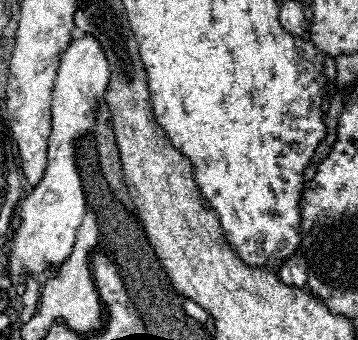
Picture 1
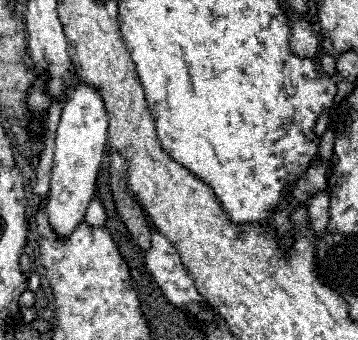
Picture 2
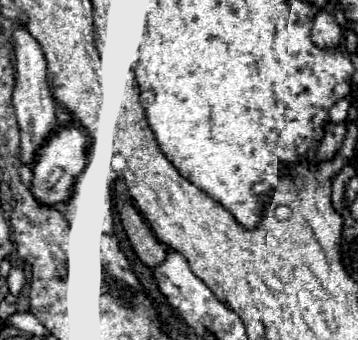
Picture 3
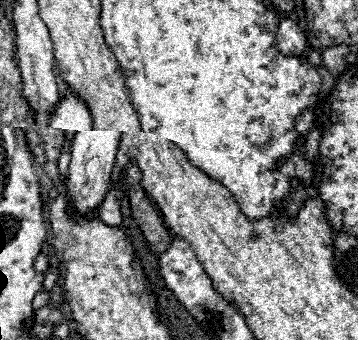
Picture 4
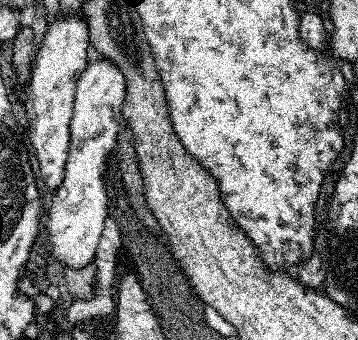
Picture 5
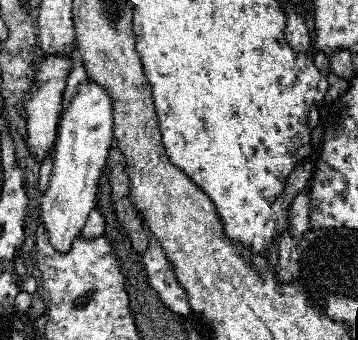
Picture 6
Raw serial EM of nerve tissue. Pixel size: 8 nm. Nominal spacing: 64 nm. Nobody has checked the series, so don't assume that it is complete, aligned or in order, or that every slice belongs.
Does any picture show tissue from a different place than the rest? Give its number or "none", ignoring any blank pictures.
none

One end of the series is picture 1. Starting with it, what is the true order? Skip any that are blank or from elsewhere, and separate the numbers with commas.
1, 5, 6, 2, 4, 3

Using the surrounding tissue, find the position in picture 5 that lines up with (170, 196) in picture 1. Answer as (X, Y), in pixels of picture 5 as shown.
(190, 209)

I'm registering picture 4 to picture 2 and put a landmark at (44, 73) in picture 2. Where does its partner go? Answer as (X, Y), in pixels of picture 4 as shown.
(30, 70)

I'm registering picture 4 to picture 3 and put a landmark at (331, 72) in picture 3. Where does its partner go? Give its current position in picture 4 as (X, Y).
(296, 80)

